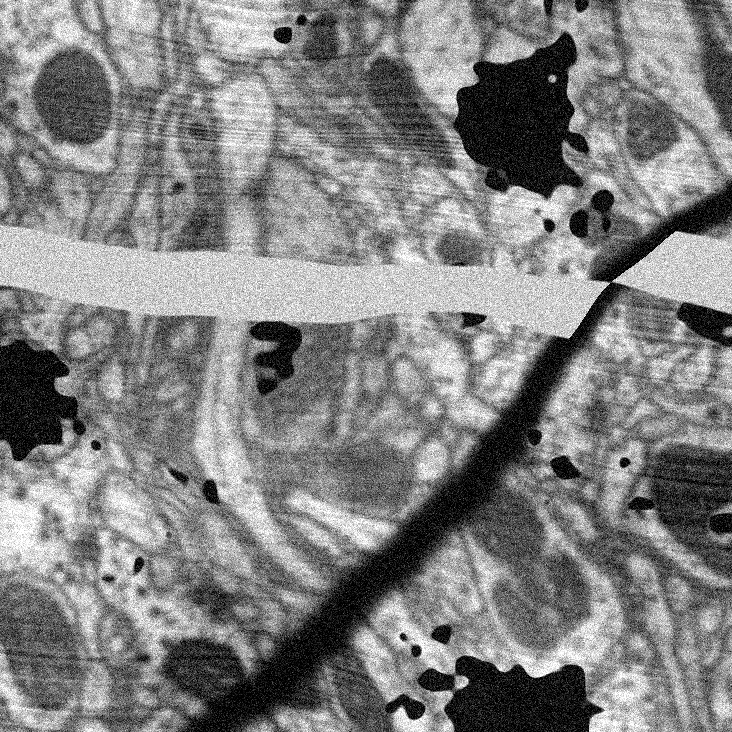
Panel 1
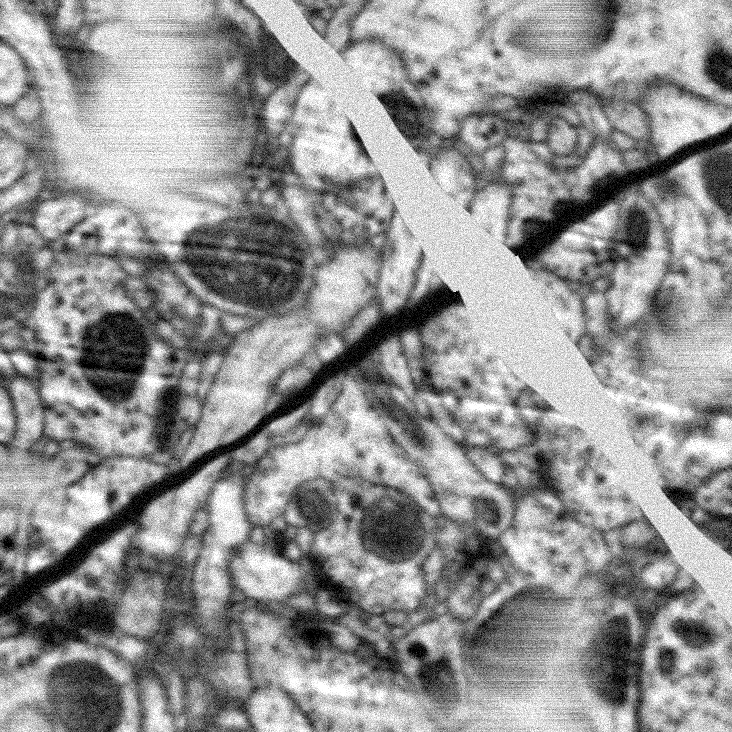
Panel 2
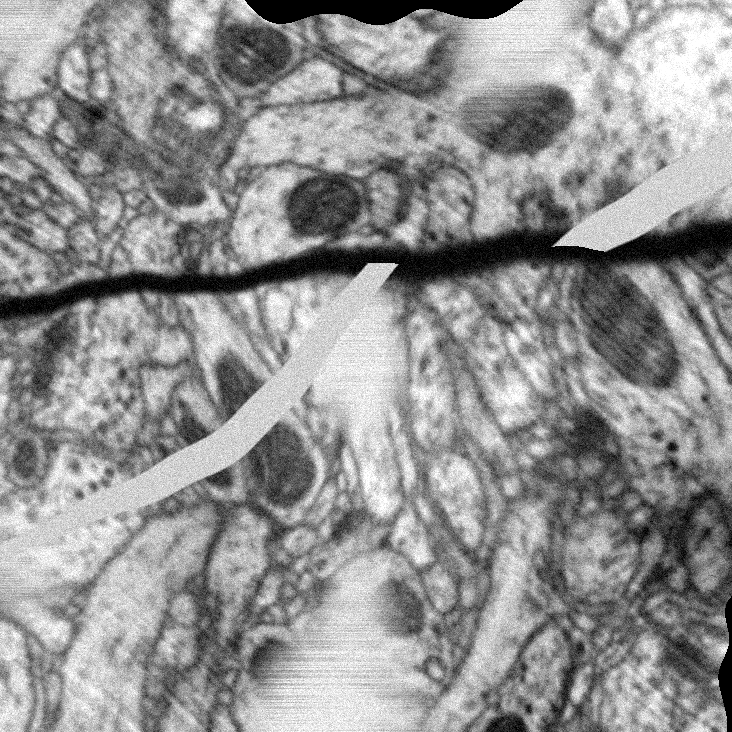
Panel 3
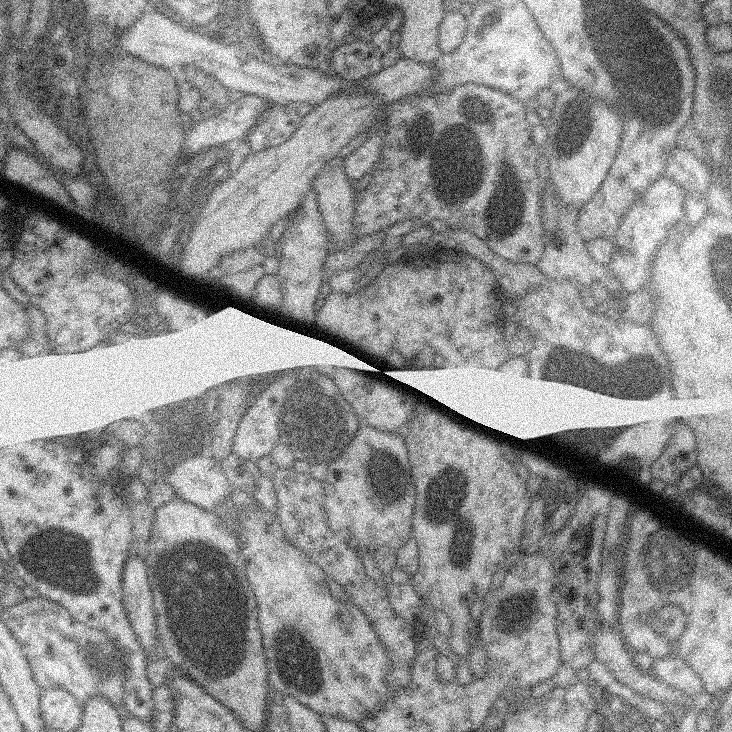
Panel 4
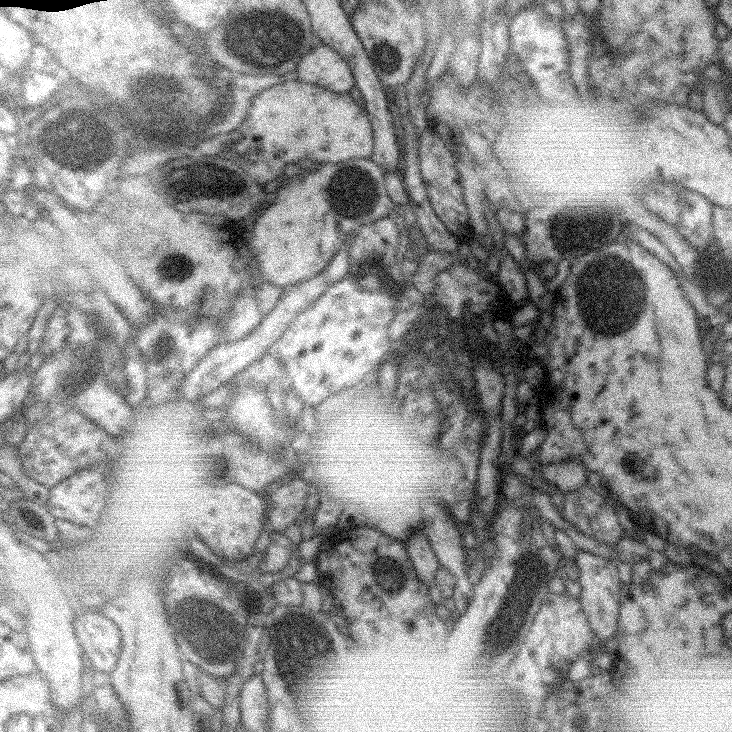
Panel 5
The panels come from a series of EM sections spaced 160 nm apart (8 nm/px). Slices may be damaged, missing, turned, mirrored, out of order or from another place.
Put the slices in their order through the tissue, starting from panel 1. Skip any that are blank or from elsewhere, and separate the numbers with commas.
1, 4, 2, 3, 5

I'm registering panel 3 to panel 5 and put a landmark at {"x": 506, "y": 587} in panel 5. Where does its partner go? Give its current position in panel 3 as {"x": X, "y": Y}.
{"x": 511, "y": 621}

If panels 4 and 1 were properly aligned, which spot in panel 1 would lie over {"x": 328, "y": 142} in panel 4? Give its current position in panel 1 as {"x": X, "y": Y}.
{"x": 504, "y": 239}

